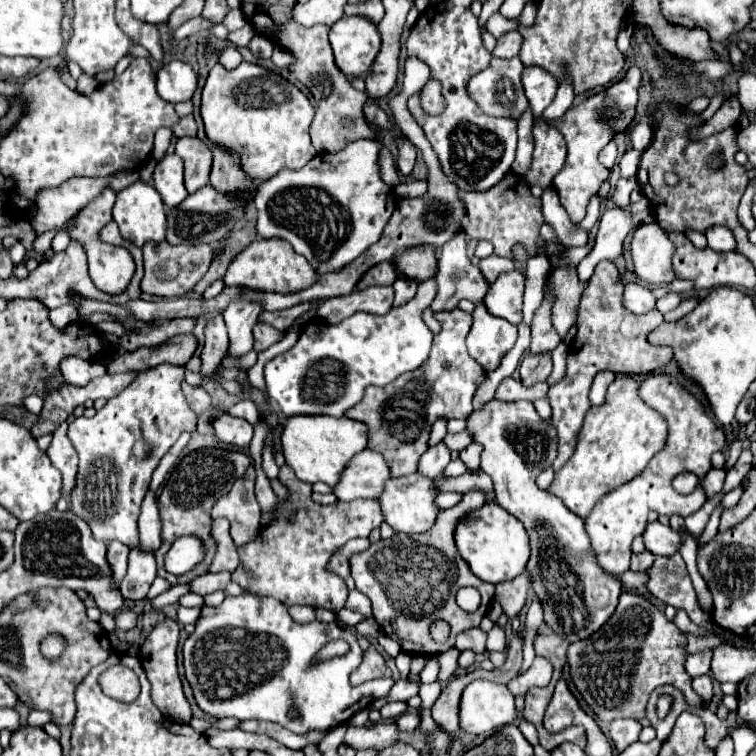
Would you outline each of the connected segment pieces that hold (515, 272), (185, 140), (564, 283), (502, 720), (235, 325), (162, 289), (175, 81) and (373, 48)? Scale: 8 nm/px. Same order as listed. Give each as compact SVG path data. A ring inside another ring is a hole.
M514 267L510 273L502 273L484 297L484 305L490 315L502 317L512 325L522 321L522 295L524 295L524 273Z
M180 137L176 141L176 155L184 161L184 185L188 193L194 193L208 185L212 151L198 137Z
M552 269L548 279L556 289L556 301L552 307L552 325L558 331L558 335L564 337L568 329L576 323L576 311L580 295L584 291L584 283L578 281L576 269Z
M476 679L466 685L460 699L460 729L480 735L510 725L514 717L514 695L506 685L486 679Z
M238 299L232 301L228 309L222 313L230 337L226 357L242 357L248 351L252 351L252 327L258 323L256 319L260 311L262 307L258 303Z
M168 241L154 243L142 247L144 251L144 279L140 283L142 293L158 295L158 297L182 297L194 289L194 285L204 277L212 261L212 247L210 245L170 245Z
M170 61L158 71L158 95L168 103L188 101L196 89L198 77L184 61Z
M342 17L330 27L334 61L346 77L360 77L370 71L380 51L380 33L364 17Z

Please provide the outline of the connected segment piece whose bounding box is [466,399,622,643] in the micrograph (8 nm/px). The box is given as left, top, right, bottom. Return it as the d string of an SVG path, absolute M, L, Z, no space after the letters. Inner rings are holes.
M494 399L466 417L466 431L472 435L474 443L482 445L482 471L486 471L494 481L494 499L518 521L522 521L530 537L530 561L526 563L526 571L532 579L532 593L542 603L544 623L568 643L576 643L580 639L590 637L612 617L618 605L618 597L622 593L622 583L598 565L596 553L590 547L584 519L570 513L558 497L538 489L536 485L536 475L544 467L550 467L550 463L556 459L556 429L552 427L552 423L542 421L538 417L530 401L506 403Z

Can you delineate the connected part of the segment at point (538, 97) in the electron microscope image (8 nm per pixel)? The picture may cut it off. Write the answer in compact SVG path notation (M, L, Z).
M526 67L522 71L522 85L526 91L526 97L530 101L530 107L534 111L534 117L540 117L542 111L552 103L556 97L558 81L552 73L546 73L538 67Z

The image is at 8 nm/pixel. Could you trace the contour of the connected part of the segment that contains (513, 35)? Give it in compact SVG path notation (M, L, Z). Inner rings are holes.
M514 29L514 31L504 33L504 35L498 39L492 55L496 55L496 57L506 57L506 59L508 59L508 57L518 55L518 53L520 53L520 47L522 47L522 35L520 35L520 31Z

